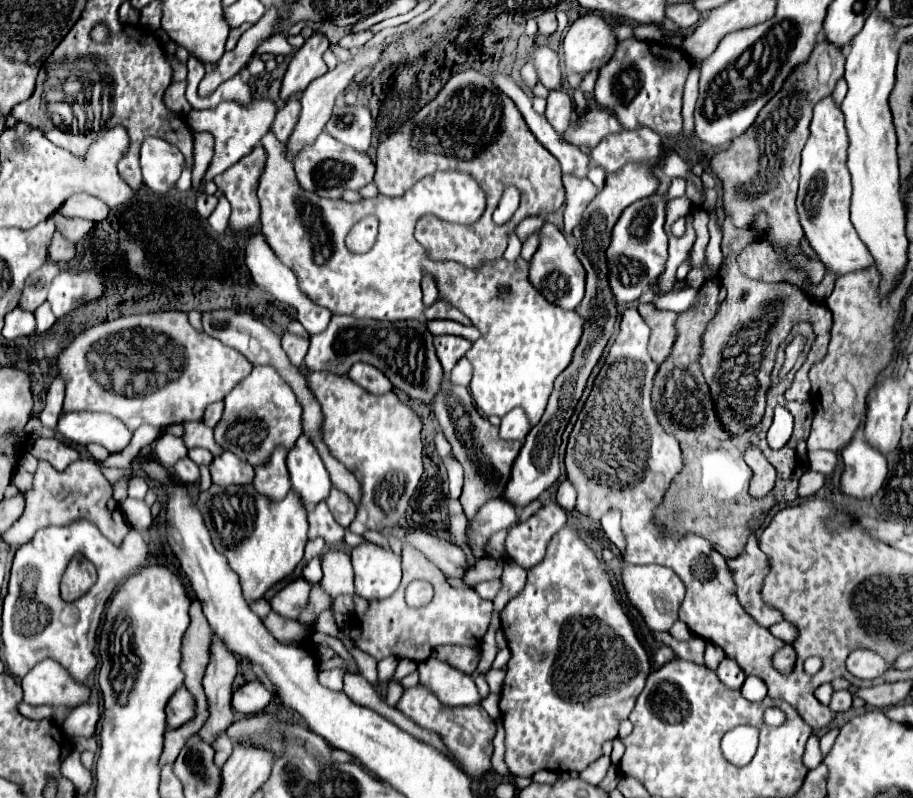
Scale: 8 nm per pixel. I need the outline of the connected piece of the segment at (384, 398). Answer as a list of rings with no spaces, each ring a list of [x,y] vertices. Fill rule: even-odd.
[[[312,372],[308,386],[322,406],[324,442],[332,454],[356,476],[362,486],[362,504],[356,520],[348,526],[354,534],[398,524],[422,478],[422,422],[394,392],[372,394],[348,376]],[[392,504],[392,516],[390,516]]]

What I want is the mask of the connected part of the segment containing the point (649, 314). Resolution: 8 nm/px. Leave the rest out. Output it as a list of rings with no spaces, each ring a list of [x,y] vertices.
[[[641,303],[638,312],[652,330],[650,354],[658,364],[662,364],[672,352],[675,338],[674,324],[678,314],[670,310],[658,310],[651,303]]]

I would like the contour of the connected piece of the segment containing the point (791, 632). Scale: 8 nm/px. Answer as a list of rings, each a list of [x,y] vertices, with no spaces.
[[[782,620],[782,622],[778,622],[778,624],[774,624],[774,626],[770,626],[768,628],[776,638],[780,638],[780,640],[784,640],[786,644],[792,644],[794,640],[796,640],[796,636],[798,636],[798,632],[796,632],[796,628],[792,626],[792,624],[788,624],[786,620]]]

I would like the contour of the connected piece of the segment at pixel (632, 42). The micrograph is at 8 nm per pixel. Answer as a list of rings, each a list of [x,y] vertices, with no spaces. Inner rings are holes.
[[[628,38],[618,42],[618,48],[610,62],[600,70],[600,76],[596,80],[594,96],[600,106],[616,112],[616,118],[624,124],[626,130],[636,130],[636,128],[652,128],[660,136],[678,136],[682,130],[682,92],[684,92],[684,82],[688,76],[690,62],[684,52],[676,48],[662,48],[652,42],[640,42],[636,38]]]

